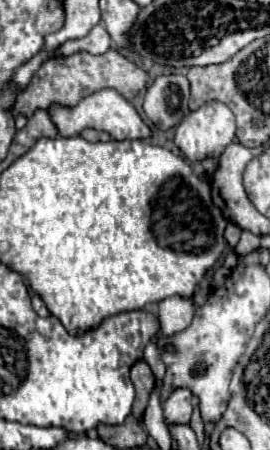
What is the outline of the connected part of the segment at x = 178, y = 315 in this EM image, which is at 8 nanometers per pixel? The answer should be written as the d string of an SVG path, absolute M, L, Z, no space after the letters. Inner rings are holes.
M167 297L159 303L159 321L161 321L161 333L165 337L173 337L181 329L185 329L193 315L195 315L195 301L193 297Z

